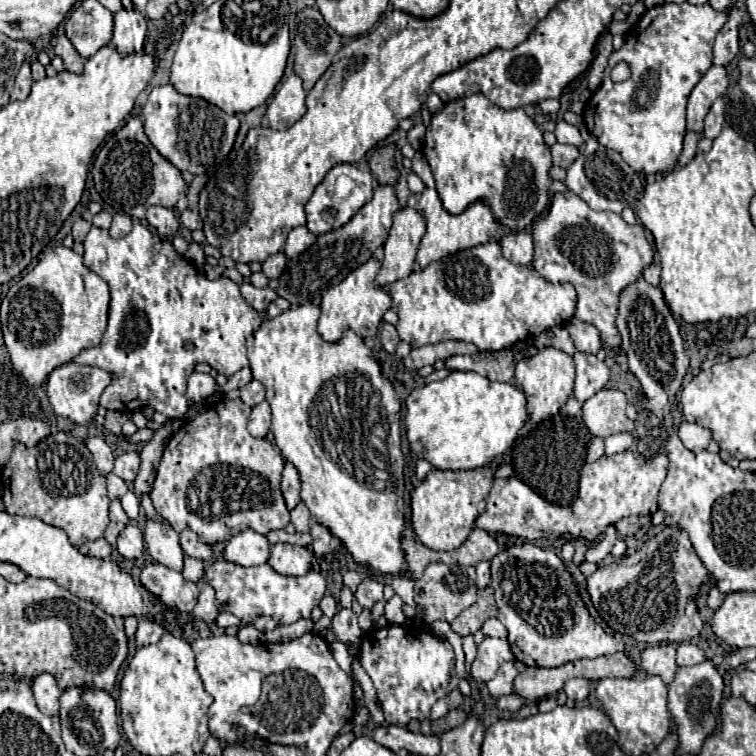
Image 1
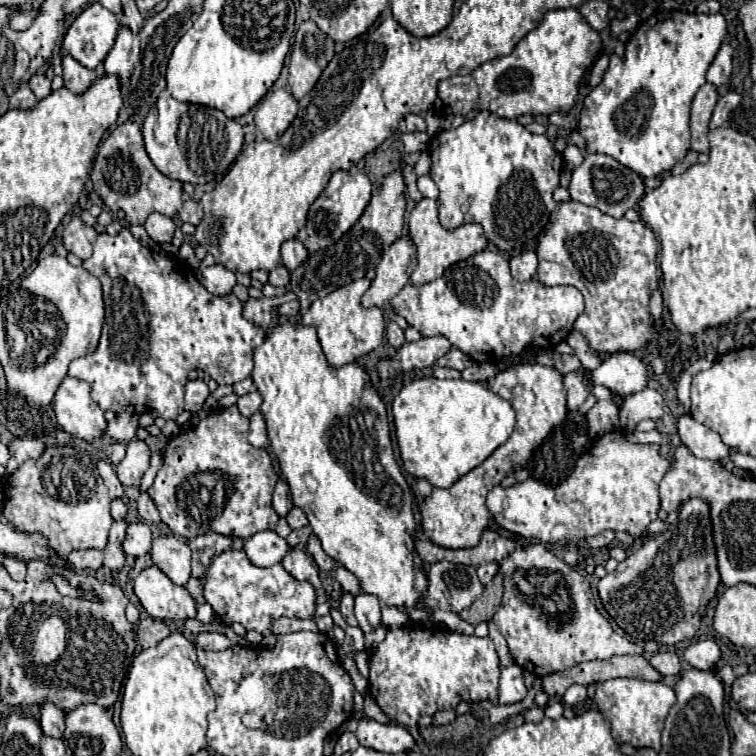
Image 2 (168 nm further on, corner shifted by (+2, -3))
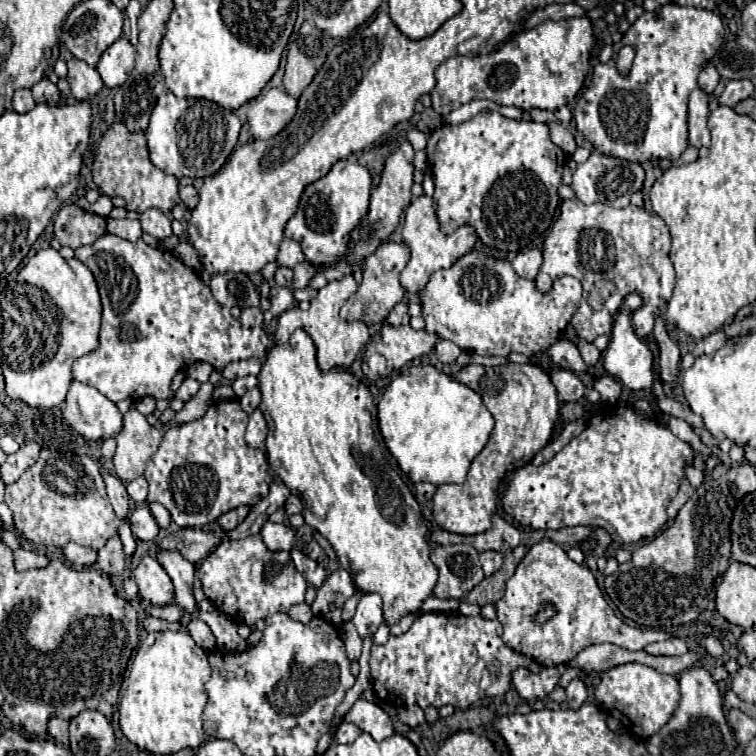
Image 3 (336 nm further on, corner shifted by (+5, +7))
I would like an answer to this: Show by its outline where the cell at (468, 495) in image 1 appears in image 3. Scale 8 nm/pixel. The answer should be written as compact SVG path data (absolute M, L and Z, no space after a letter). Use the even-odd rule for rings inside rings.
M509 363L503 367L489 367L489 373L483 365L467 365L453 373L453 379L479 393L495 419L495 429L489 443L471 463L467 481L463 485L437 487L433 497L433 517L439 527L451 533L475 535L491 527L491 517L497 511L499 499L497 489L505 473L525 467L549 443L553 427L559 419L559 399L547 371L535 365Z

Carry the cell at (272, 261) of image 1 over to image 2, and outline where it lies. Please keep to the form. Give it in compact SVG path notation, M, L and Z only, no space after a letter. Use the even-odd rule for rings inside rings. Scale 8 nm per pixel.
M278 265L274 271L270 271L270 285L288 285L288 269L284 265Z

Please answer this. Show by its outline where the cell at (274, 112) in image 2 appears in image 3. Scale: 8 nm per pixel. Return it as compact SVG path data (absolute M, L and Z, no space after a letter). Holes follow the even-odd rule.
M265 89L249 101L247 123L253 139L271 139L283 131L297 111L297 99L283 89Z

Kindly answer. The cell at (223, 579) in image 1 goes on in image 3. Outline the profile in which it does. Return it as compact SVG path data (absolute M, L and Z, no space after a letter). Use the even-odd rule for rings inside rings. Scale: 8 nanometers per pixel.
M261 535L223 541L217 551L197 567L197 577L217 611L231 615L249 627L259 619L275 615L277 611L287 613L295 603L303 603L307 589L307 581L295 569L291 555L287 551L269 551Z

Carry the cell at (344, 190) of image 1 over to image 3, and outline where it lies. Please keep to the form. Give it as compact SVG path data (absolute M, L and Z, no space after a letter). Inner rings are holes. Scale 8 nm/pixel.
M341 159L331 167L327 175L305 187L297 213L285 225L285 237L291 237L301 245L303 255L309 263L317 267L335 265L335 261L347 255L351 243L349 233L367 215L369 195L371 195L369 169L359 163Z

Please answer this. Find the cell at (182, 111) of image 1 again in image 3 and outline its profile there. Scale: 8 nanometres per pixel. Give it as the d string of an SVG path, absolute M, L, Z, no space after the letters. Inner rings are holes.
M173 93L159 97L145 131L151 161L175 177L207 177L221 169L231 155L241 121L227 109L207 99L177 99Z

